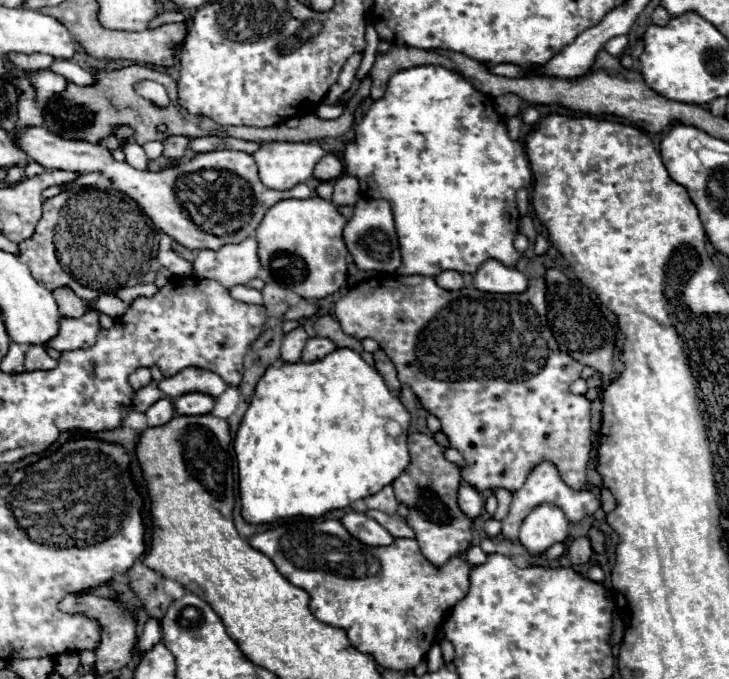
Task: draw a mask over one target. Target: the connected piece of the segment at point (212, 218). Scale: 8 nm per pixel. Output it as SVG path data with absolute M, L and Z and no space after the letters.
M24 128L18 130L14 134L16 144L20 144L20 148L24 148L24 152L28 152L28 156L42 164L48 170L68 170L68 172L76 172L76 174L90 174L90 172L98 172L100 176L104 176L106 180L110 180L110 186L128 194L132 200L136 200L136 204L150 216L150 220L154 222L154 226L168 234L170 238L174 238L178 244L182 244L184 248L190 250L218 250L224 244L232 244L232 242L242 242L250 236L254 236L258 224L262 222L264 214L268 212L268 208L272 208L276 202L284 200L284 198L310 198L312 190L308 184L298 184L290 190L278 192L278 190L270 190L266 188L260 178L258 178L258 168L256 162L252 160L250 154L246 152L234 152L234 150L216 150L216 152L206 152L206 154L198 154L196 158L192 158L190 162L182 162L158 172L150 172L150 170L136 170L126 162L118 162L114 160L112 152L104 146L104 144L92 144L86 140L70 140L70 138L62 138L46 128Z

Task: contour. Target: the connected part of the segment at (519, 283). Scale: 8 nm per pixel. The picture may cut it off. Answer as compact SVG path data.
M490 258L474 274L474 288L492 294L514 294L526 290L526 276L516 268L506 268L502 262Z

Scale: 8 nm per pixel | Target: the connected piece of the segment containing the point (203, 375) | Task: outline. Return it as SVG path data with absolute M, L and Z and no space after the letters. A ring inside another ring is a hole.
M186 368L172 378L164 378L158 386L162 392L166 392L170 396L200 392L200 394L218 398L226 390L226 384L224 384L224 380L220 380L220 376L216 376L214 372L202 370L202 368Z

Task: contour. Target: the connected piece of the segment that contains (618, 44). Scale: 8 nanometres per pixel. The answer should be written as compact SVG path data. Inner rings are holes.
M624 34L624 36L614 36L612 40L608 40L608 44L604 46L612 56L620 56L624 50L626 50L626 46L628 46L628 36Z

